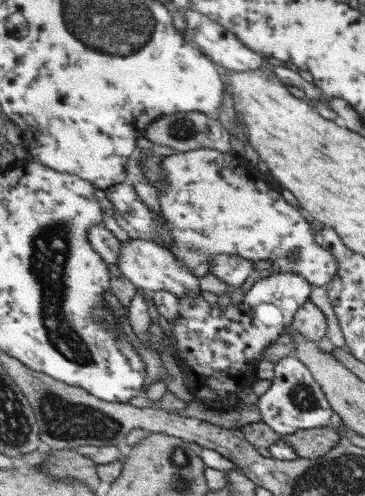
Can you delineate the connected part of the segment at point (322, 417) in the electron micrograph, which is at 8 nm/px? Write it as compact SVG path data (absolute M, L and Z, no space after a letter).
M287 356L276 362L275 379L269 390L260 397L258 406L264 421L273 426L280 434L293 435L298 431L320 428L330 422L330 403L324 390L317 383L310 368L297 356Z

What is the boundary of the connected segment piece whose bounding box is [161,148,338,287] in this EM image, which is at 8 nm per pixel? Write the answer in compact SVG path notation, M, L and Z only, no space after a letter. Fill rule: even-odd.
M198 149L188 152L178 152L177 154L169 155L164 159L164 168L166 169L166 190L163 190L161 194L161 203L163 206L162 216L165 218L166 226L172 234L172 244L170 249L178 257L180 262L183 262L196 276L202 278L202 276L208 276L213 272L213 258L219 254L231 254L232 256L241 256L248 260L271 260L271 264L274 273L284 272L297 272L309 281L314 286L325 287L337 274L337 260L334 258L332 252L326 248L322 248L315 240L312 240L312 230L310 230L310 224L306 222L306 218L302 216L302 212L292 206L284 196L280 193L279 187L276 188L275 184L270 178L264 178L263 174L259 172L258 168L247 162L241 156L234 152L225 153L216 149ZM299 252L299 257L294 260L292 254Z

